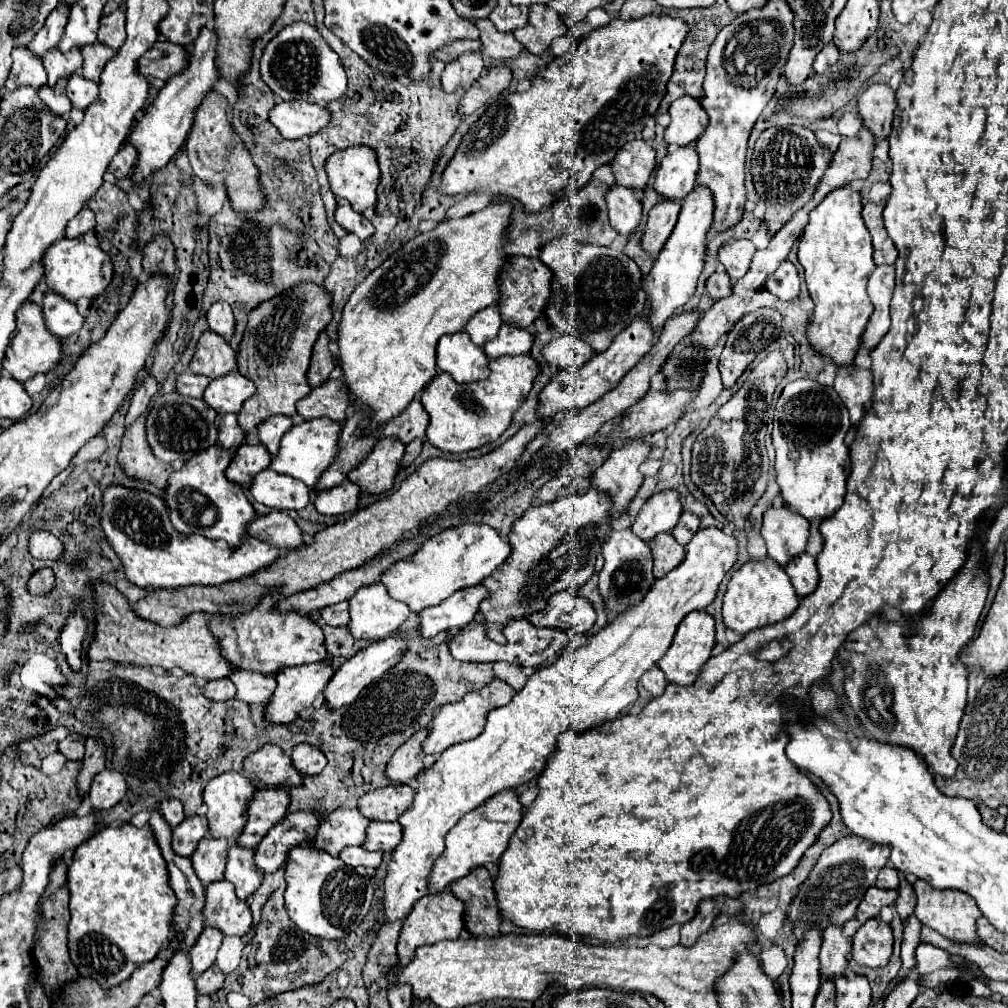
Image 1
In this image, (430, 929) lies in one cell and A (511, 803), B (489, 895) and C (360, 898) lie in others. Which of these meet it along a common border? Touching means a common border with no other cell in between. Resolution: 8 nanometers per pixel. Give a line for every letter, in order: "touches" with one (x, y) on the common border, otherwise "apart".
A: touches (438, 894)
B: touches (463, 905)
C: apart

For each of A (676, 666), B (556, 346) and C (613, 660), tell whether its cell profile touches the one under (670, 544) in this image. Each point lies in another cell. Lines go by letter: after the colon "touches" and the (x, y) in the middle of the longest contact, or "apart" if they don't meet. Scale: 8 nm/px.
A: apart
B: apart
C: touches (675, 566)

